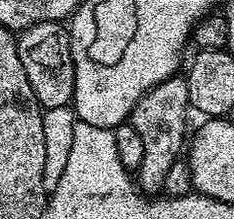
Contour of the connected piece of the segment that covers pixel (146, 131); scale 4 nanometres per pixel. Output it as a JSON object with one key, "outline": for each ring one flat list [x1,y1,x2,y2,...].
{"outline":[[181,75,168,77,163,83,151,87,151,91,147,91,147,95,143,95,139,99,139,103,135,103,132,113,129,115,128,124,133,125,139,134,139,139,143,139,143,159,141,166,135,171,138,186,144,187,146,190,153,189,149,191,157,191,162,188,167,171,171,170,171,165,179,160,186,148,185,109,189,108,187,83,184,76]]}

